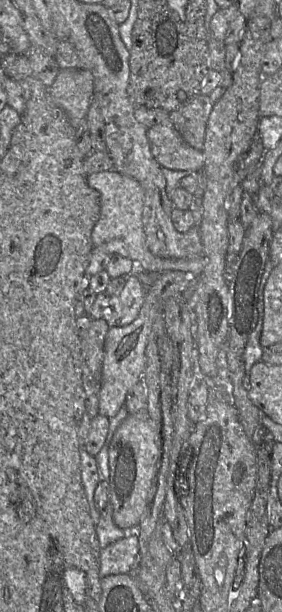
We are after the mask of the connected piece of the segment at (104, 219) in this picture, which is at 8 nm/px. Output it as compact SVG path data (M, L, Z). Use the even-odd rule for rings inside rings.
M109 170L87 175L88 185L100 194L100 218L92 231L92 241L97 247L109 254L129 258L137 265L137 270L165 272L180 270L199 276L208 263L206 256L192 258L163 258L151 253L146 243L143 227L144 190L134 178Z

